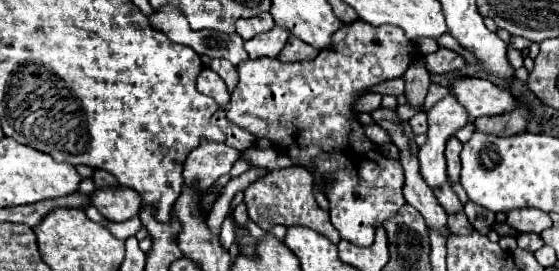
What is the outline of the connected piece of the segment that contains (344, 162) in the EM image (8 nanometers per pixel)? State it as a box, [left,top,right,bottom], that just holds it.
[227,20,417,246]

